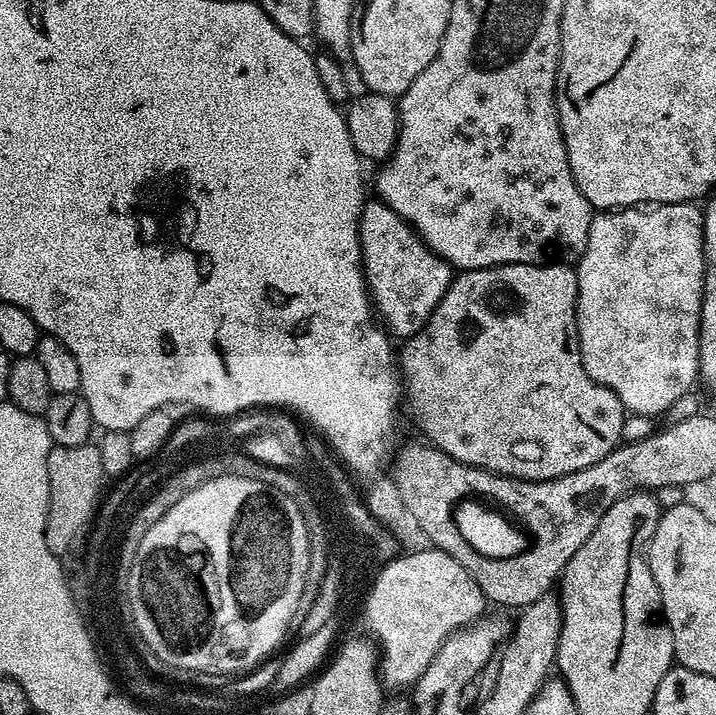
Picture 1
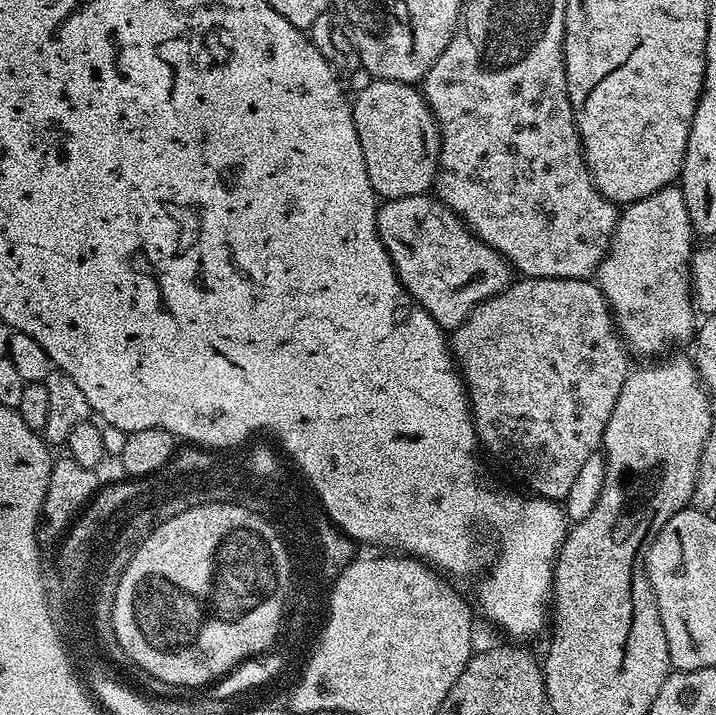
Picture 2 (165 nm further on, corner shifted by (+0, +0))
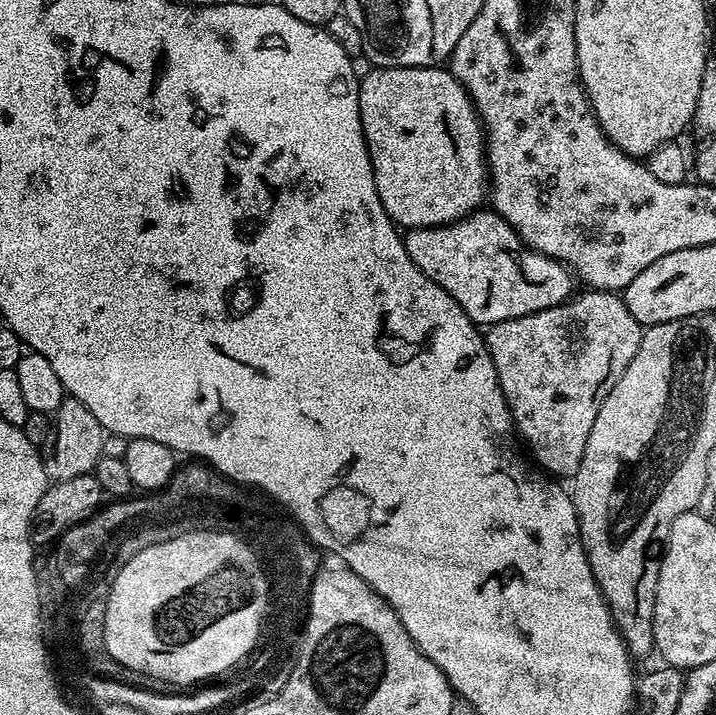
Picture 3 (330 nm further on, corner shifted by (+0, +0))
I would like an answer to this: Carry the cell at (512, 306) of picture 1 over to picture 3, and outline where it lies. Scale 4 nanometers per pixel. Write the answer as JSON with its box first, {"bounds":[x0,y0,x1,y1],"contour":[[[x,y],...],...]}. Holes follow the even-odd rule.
{"bounds":[487,290,644,478],"contour":[[[584,290],[581,296],[573,295],[563,304],[526,314],[522,318],[510,318],[487,329],[490,358],[496,367],[515,431],[525,445],[528,443],[532,447],[531,459],[536,459],[545,473],[556,478],[576,475],[578,466],[582,466],[586,438],[590,438],[594,418],[598,418],[598,406],[602,406],[614,382],[622,378],[622,370],[630,366],[630,358],[638,354],[638,342],[642,342],[643,333],[644,328],[636,321],[634,314],[626,310],[623,295],[599,290]]]}

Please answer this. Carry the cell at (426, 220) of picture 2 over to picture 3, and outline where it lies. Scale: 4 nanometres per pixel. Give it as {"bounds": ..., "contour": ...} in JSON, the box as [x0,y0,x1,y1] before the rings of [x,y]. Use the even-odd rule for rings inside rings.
{"bounds":[404,210,574,326],"contour":[[[477,210],[471,216],[437,228],[413,228],[404,236],[404,245],[414,266],[426,278],[438,282],[477,326],[491,326],[558,306],[574,292],[574,276],[568,265],[535,252],[491,210]]]}

